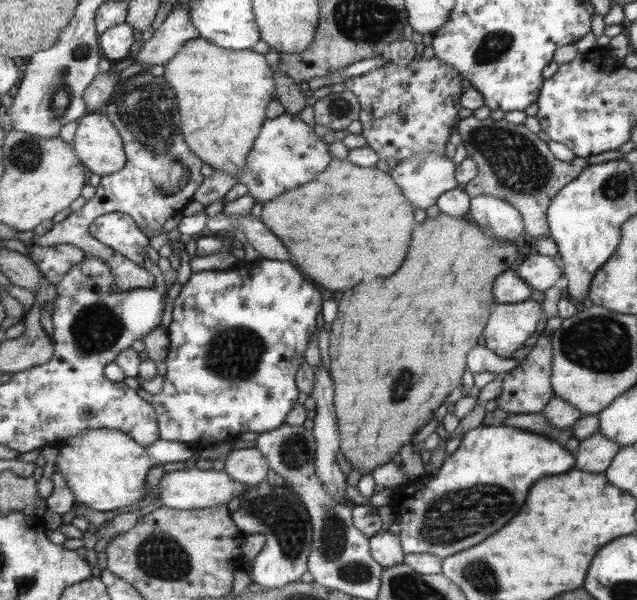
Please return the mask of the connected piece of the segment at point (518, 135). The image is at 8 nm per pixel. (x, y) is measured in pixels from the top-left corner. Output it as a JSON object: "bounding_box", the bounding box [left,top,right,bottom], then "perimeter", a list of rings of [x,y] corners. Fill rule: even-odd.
{"bounding_box":[458,116,579,239],"perimeter":[[[471,116],[460,121],[458,132],[464,147],[468,150],[468,158],[477,164],[478,169],[476,177],[465,184],[464,191],[471,198],[478,197],[478,195],[492,195],[492,197],[504,199],[510,205],[513,205],[522,214],[526,224],[525,232],[527,237],[536,239],[548,234],[548,229],[550,228],[547,225],[548,206],[558,195],[560,189],[566,187],[570,181],[574,181],[579,176],[576,173],[576,169],[572,167],[572,163],[556,159],[550,153],[548,145],[542,139],[538,139],[536,133],[528,131],[524,124],[515,125],[515,123],[510,123],[504,119],[494,121],[491,118],[481,121],[479,118]]]}

